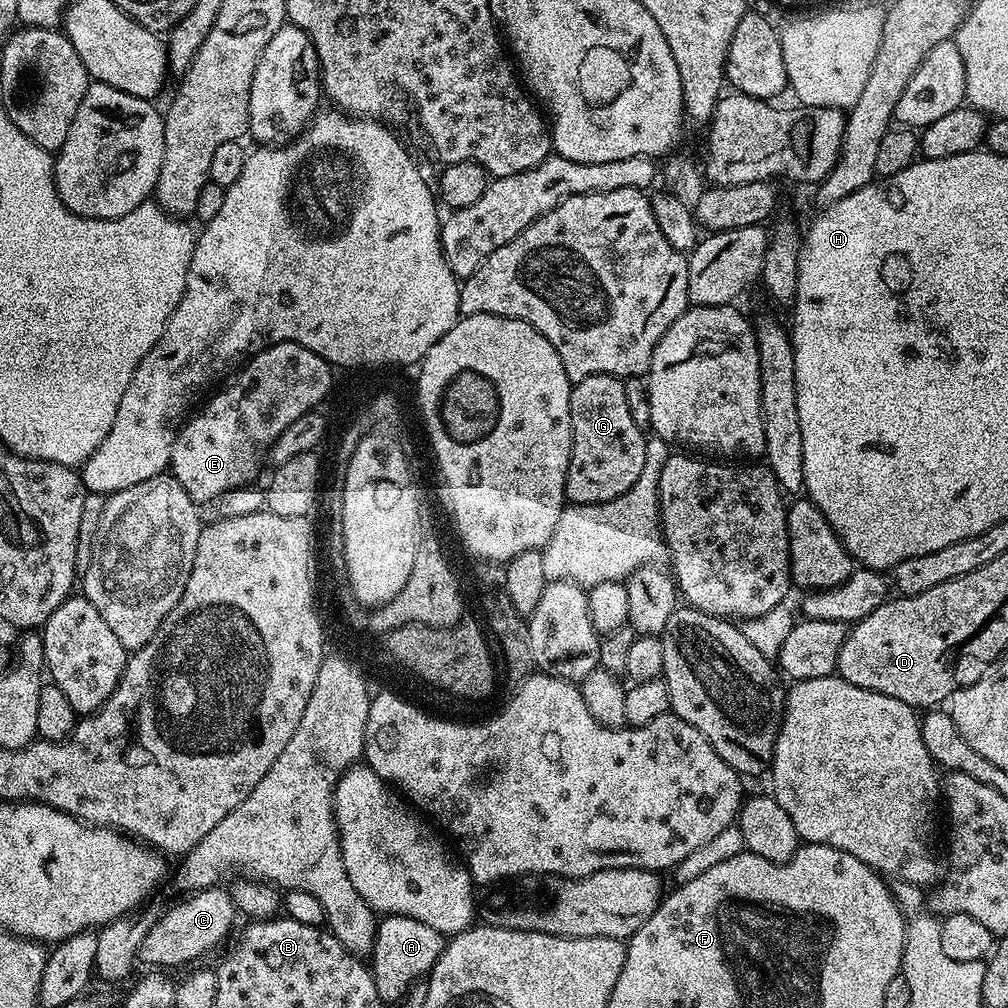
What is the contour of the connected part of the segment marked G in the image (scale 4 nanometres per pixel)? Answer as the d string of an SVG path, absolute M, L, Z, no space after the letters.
M594 374L575 381L570 394L572 453L566 474L564 499L569 505L605 504L630 490L646 466L645 433L630 418L624 380L610 374Z

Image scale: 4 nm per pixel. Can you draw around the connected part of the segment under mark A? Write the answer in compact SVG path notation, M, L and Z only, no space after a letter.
M385 915L376 925L374 950L370 957L374 986L381 1002L388 1006L395 1005L408 993L415 980L425 979L438 962L445 943L445 933L434 930L434 926L426 926L426 922L405 916Z

